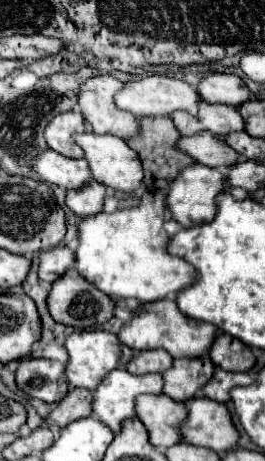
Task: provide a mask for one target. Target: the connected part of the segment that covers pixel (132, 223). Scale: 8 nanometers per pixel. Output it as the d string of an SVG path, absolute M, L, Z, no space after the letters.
M144 193L138 207L82 219L74 269L116 299L136 297L142 303L168 297L176 299L182 289L194 283L196 269L168 253L170 235L164 231L166 215L166 197L162 197L162 193Z

